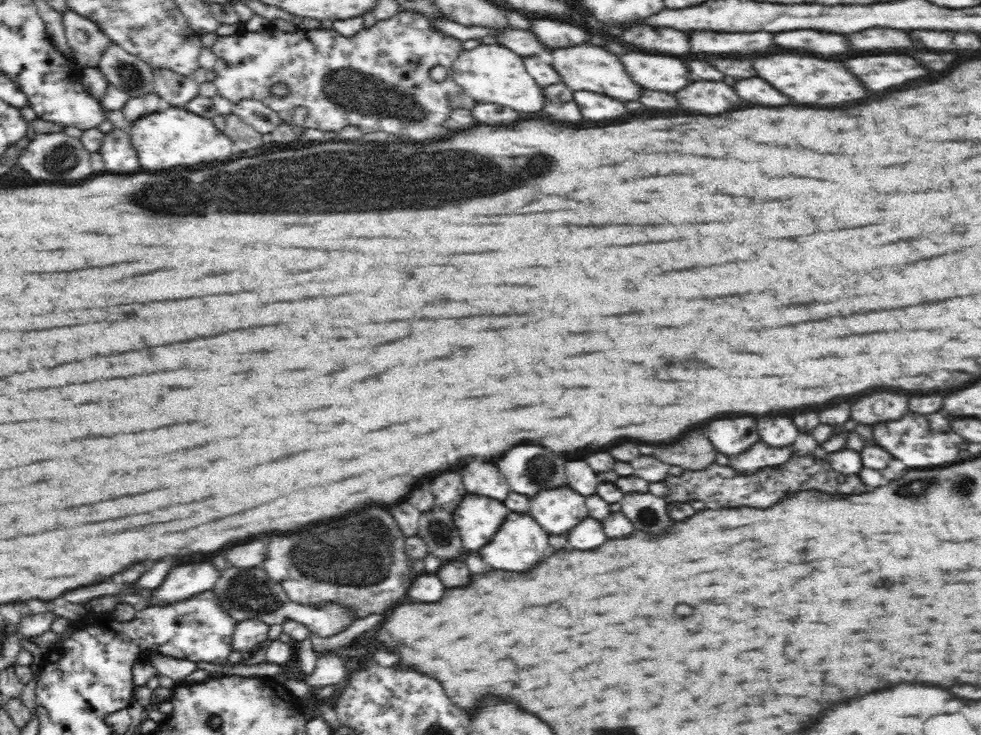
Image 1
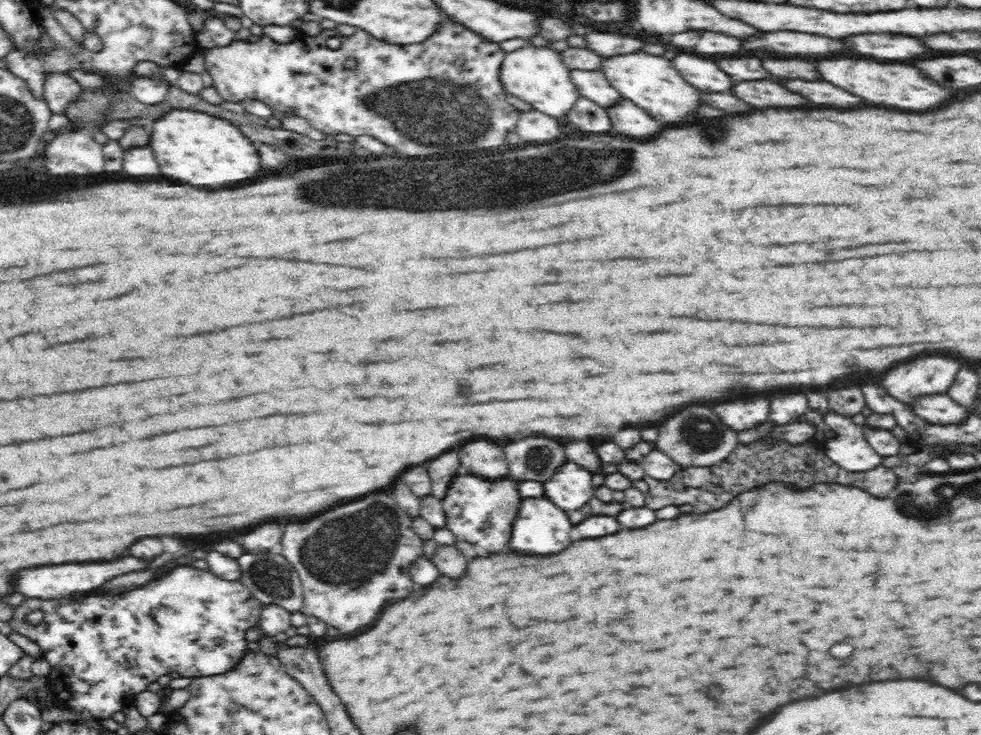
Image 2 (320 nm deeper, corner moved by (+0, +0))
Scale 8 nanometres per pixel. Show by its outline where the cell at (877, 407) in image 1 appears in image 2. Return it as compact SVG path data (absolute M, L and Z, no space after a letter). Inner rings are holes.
M942 356L918 358L890 370L880 380L880 386L904 406L910 405L922 396L946 393L948 384L954 380L963 365Z

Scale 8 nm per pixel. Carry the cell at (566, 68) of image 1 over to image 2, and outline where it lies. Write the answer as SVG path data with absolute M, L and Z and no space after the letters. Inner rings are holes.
M642 52L602 57L598 71L608 81L608 85L621 96L622 99L634 102L642 110L646 110L650 116L654 116L658 122L682 122L686 116L690 116L690 110L698 106L698 92L690 88L678 72L672 68L672 64L660 56L650 56Z

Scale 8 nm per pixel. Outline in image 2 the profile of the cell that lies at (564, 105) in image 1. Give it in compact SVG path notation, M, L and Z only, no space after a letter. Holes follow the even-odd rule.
M580 95L570 110L565 114L566 120L582 132L606 132L608 115L605 108Z

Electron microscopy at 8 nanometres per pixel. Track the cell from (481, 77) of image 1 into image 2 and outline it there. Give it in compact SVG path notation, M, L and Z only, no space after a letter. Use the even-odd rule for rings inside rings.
M530 45L504 54L504 59L498 68L497 79L503 92L508 92L514 98L530 104L534 110L560 120L558 116L566 116L565 114L580 96L576 87L570 83L568 72L570 71L564 67L556 50Z

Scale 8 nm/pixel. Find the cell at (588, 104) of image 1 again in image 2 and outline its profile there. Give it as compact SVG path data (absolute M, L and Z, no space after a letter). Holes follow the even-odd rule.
M618 99L613 105L605 108L612 128L624 136L652 136L656 130L660 130L660 124L650 118L639 106L632 106L632 102L624 102Z

